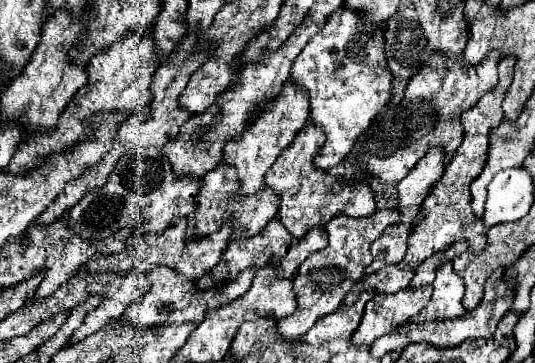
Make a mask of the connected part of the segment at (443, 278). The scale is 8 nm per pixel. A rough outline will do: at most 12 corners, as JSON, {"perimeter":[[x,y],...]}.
{"perimeter":[[452,262],[438,268],[434,292],[422,310],[430,320],[464,314],[464,284]]}

